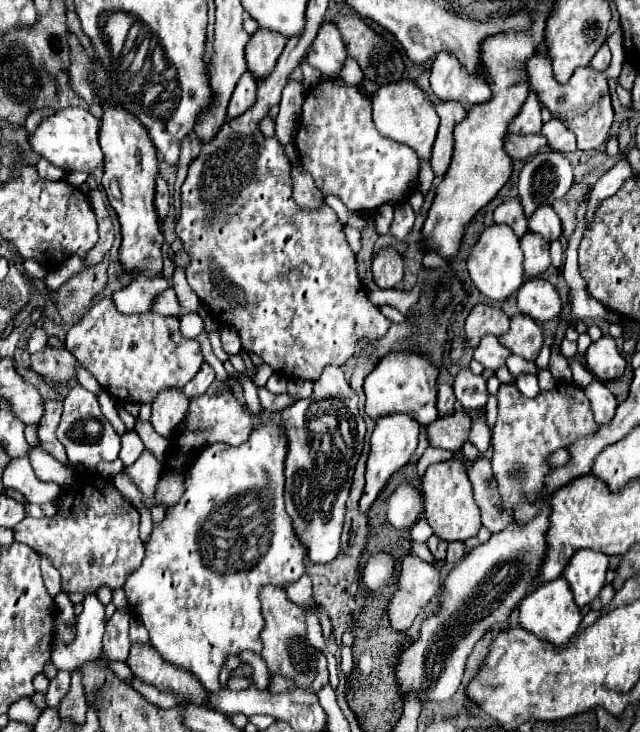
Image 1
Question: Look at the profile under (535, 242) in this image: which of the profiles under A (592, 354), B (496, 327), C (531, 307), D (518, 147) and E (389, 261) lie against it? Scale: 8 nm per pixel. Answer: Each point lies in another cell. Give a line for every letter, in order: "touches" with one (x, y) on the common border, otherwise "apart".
A: apart
B: apart
C: touches (535, 276)
D: apart
E: apart

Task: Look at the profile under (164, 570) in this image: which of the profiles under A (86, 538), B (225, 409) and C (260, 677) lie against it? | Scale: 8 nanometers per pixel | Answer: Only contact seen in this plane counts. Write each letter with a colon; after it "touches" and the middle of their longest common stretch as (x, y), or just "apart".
A: touches (138, 566)
B: touches (196, 456)
C: touches (249, 650)

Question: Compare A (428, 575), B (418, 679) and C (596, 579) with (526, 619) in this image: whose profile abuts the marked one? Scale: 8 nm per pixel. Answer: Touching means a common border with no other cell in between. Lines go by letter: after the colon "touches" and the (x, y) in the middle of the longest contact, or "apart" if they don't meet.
A: apart
B: touches (522, 599)
C: touches (571, 591)

